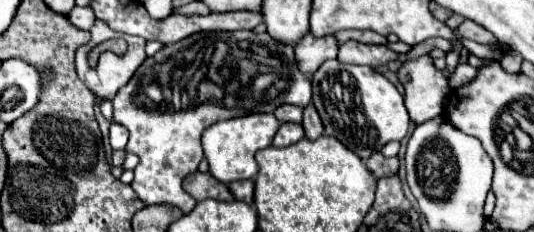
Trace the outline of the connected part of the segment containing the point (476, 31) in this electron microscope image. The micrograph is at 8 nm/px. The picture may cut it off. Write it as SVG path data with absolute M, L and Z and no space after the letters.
M468 19L458 27L458 33L460 33L462 39L472 39L472 41L478 41L478 43L484 43L484 45L496 43L496 37L488 29L484 29L478 23L468 21Z

